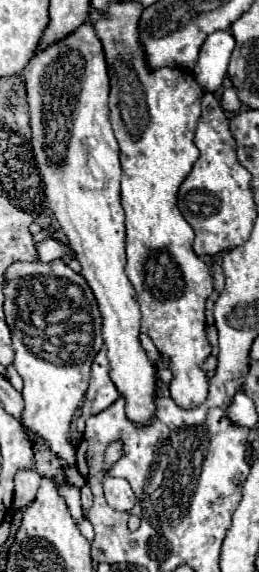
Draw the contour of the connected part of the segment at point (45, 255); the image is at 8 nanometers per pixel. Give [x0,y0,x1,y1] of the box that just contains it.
[36,238,64,262]

